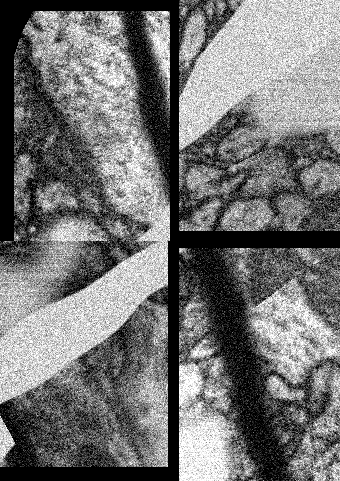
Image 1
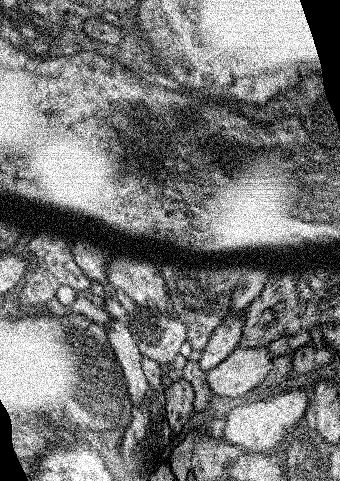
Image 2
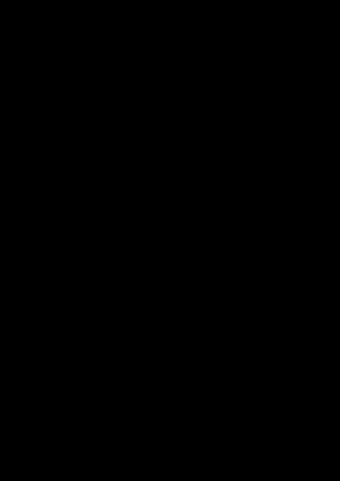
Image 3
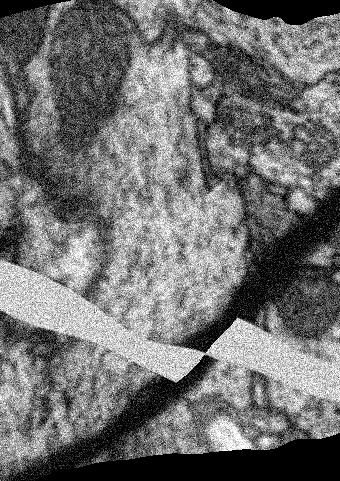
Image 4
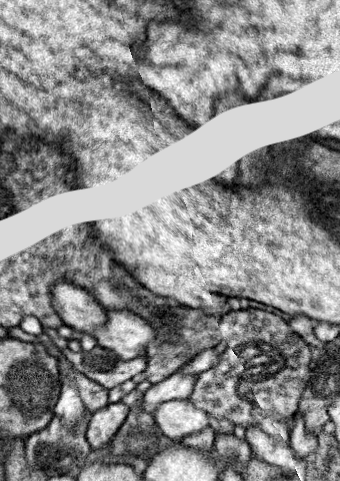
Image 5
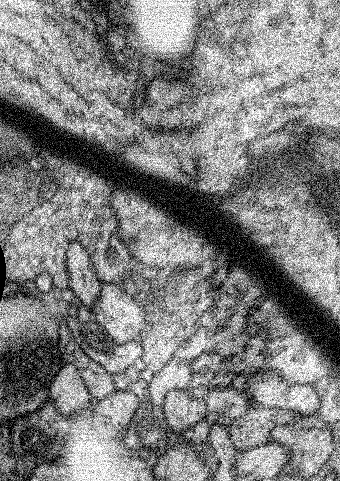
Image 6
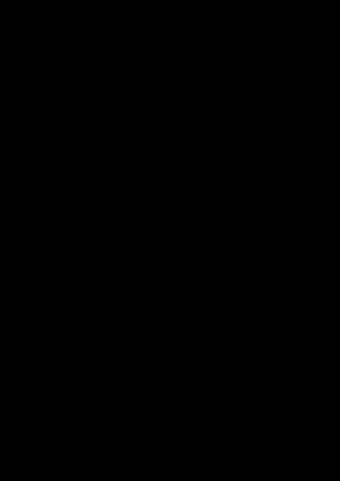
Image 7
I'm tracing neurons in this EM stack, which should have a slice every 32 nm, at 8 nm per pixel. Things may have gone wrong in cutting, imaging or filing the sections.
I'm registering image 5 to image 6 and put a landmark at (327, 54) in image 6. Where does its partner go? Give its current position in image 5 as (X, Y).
(323, 30)

